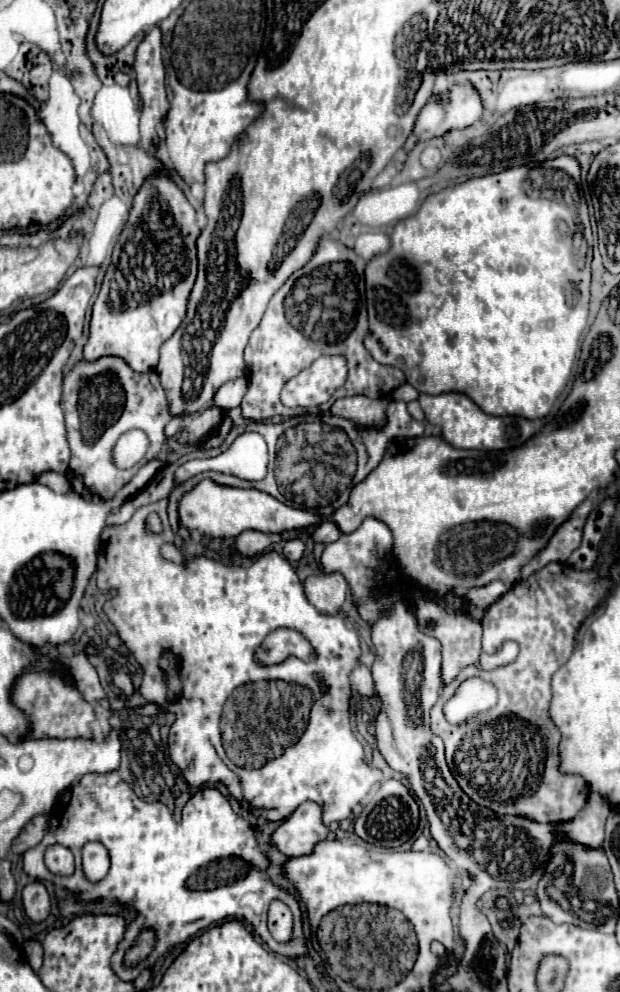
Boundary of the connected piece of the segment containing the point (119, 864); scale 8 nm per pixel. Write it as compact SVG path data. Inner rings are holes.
M92 772L82 776L78 784L68 788L58 798L50 812L48 832L36 848L30 848L24 854L24 866L28 866L30 872L40 872L40 868L46 866L44 850L52 844L70 848L76 858L76 872L72 876L54 876L64 888L78 892L82 900L106 898L112 902L126 902L136 908L138 918L130 924L128 938L136 938L148 928L156 932L158 950L152 950L140 964L134 966L134 972L138 974L144 968L154 966L154 962L168 948L186 942L198 930L226 918L248 920L276 954L288 958L308 954L298 900L266 878L264 872L270 866L270 860L260 850L254 828L248 820L234 814L228 798L216 788L205 787L192 795L183 809L182 822L177 823L172 820L172 812L162 804L152 804L138 798L128 782L122 780L110 788L104 774ZM86 842L100 842L106 846L112 864L106 880L86 880L80 858L80 850ZM248 894L258 896L258 902L262 904L260 910L246 902ZM272 898L280 898L294 912L296 936L288 946L276 942L266 928L266 912Z

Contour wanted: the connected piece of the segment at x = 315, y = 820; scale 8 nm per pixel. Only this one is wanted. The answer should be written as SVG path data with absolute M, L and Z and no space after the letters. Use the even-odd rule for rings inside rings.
M304 802L278 826L272 840L282 854L296 858L312 854L312 848L334 834L336 828L336 824L324 824L322 808L316 802Z

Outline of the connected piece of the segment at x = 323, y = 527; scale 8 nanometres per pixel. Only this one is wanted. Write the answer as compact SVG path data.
M324 520L322 524L316 526L316 530L312 532L312 540L314 542L322 542L322 544L330 544L336 542L340 538L340 530L336 528L336 524L332 520Z

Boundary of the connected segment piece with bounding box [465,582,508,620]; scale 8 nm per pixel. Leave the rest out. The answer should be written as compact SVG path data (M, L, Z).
M492 582L484 588L472 588L465 594L468 604L465 606L465 612L474 618L474 620L480 620L484 615L484 610L496 602L504 592L508 592L508 588L502 584L502 582Z

